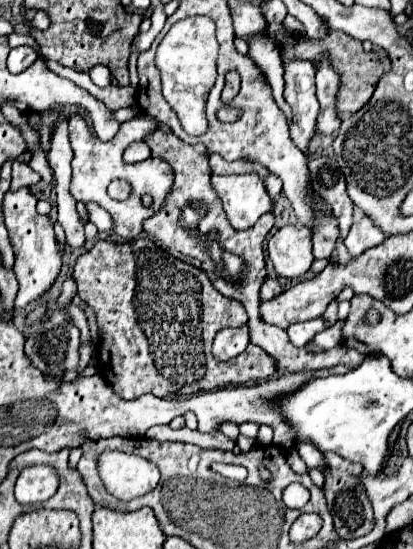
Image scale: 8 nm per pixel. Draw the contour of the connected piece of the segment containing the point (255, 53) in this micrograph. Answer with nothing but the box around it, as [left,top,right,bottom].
[249,36,291,125]

